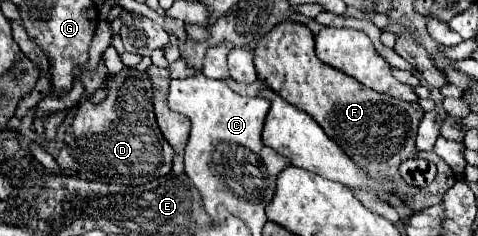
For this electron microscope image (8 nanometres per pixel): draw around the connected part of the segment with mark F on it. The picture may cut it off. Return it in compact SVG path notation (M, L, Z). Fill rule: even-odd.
M283 20L271 28L259 40L253 52L253 64L259 80L265 86L269 86L281 98L289 100L289 104L305 110L359 166L375 176L391 176L395 182L395 194L413 212L439 204L443 194L455 184L455 174L433 150L415 150L417 126L425 114L419 102L405 102L379 94L371 88L365 88L345 72L337 72L335 68L319 62L313 48L313 34L305 24ZM407 158L431 160L437 166L437 180L433 180L427 188L409 186L399 174L399 164Z

